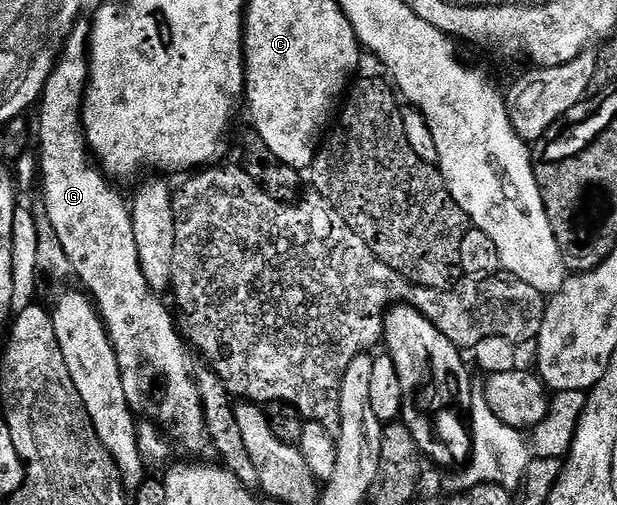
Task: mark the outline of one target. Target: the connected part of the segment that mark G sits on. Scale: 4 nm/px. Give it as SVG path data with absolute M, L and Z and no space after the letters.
M77 24L72 27L72 33L69 34L67 42L64 44L62 53L57 57L56 65L53 66L50 76L44 85L44 91L40 94L38 103L38 111L40 110L40 174L44 177L44 210L43 217L50 220L50 224L54 228L54 232L58 236L58 244L62 244L62 252L66 252L66 260L72 265L72 274L80 277L79 285L90 295L95 307L100 311L100 317L104 320L104 327L108 329L108 336L112 340L112 347L116 349L118 356L118 368L122 372L122 384L126 388L126 400L132 405L133 411L140 412L144 406L144 358L148 361L148 366L152 370L160 373L160 378L165 382L164 395L160 398L160 403L156 406L155 417L158 419L159 425L164 428L172 426L172 434L170 430L170 438L177 447L181 446L184 450L189 450L192 454L209 454L213 453L212 441L208 439L208 429L204 423L204 413L202 412L202 400L198 396L198 388L194 377L193 367L188 367L188 350L185 339L182 337L181 331L178 329L177 323L174 321L174 314L171 309L160 303L161 295L150 289L146 284L146 276L142 276L142 264L138 264L138 244L134 244L134 228L132 227L132 212L126 198L123 198L118 191L115 190L113 183L107 174L100 169L99 165L94 161L93 155L90 153L86 145L86 135L82 125L82 107L84 105L84 89L88 86L88 39L90 30L87 25Z

